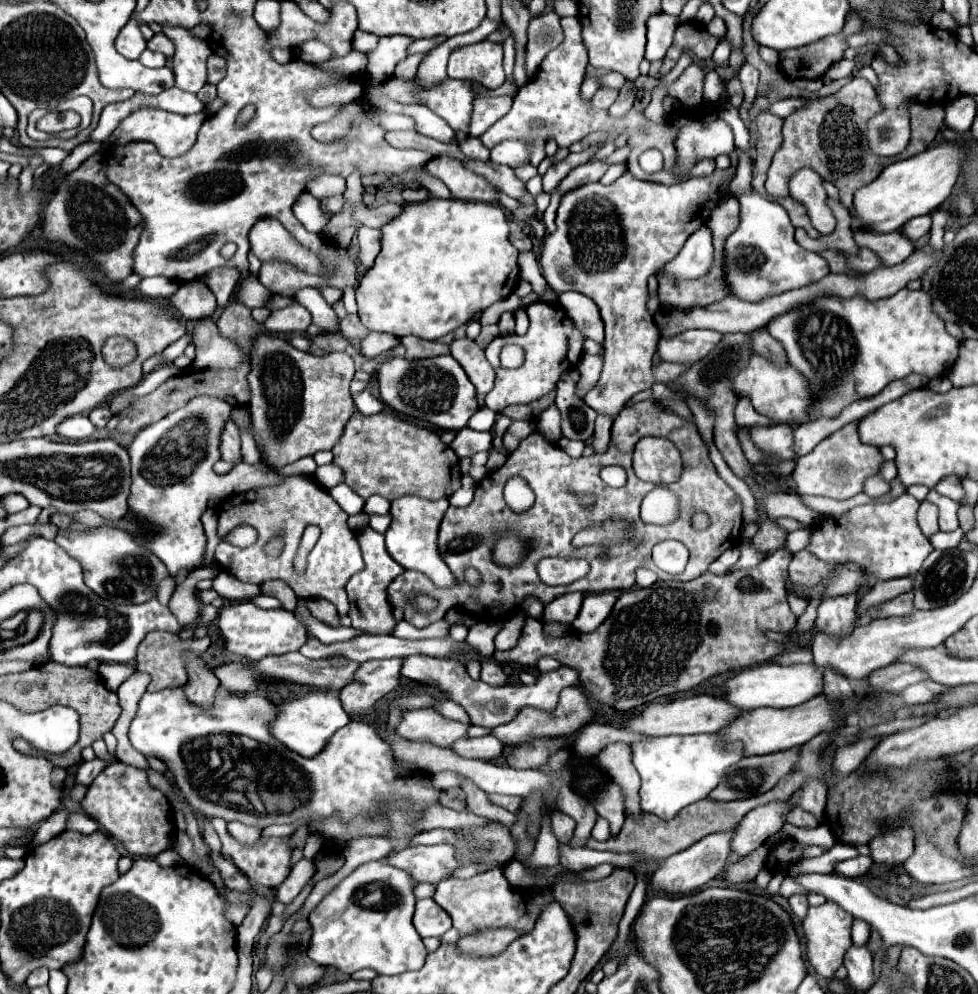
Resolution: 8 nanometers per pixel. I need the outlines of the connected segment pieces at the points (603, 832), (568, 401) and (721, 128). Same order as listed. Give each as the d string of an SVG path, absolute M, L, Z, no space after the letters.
M599 818L597 824L593 826L593 838L599 841L606 841L610 838L610 826L605 818Z
M575 372L565 374L557 384L557 408L561 412L561 430L565 438L589 440L595 428L595 410L575 396L575 384L579 376Z
M721 118L713 122L685 122L679 130L675 146L679 152L675 174L679 176L687 176L697 160L731 154L735 148L731 126Z

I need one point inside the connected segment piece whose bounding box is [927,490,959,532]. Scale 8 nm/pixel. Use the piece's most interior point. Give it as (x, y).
(948, 522)

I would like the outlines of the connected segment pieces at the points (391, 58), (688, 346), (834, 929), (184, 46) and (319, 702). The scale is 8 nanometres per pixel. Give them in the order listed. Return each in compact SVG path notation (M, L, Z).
M381 36L375 50L369 52L369 64L365 74L375 80L389 80L395 66L407 58L409 46L415 42L411 36Z
M687 330L673 338L659 338L657 356L661 362L695 364L707 356L721 340L719 332L713 330Z
M827 900L821 906L811 906L805 920L803 920L803 932L807 940L807 960L815 968L815 972L821 978L833 978L839 966L843 966L843 956L851 942L851 914L847 914L843 908L839 908L835 902Z
M163 28L165 36L175 42L175 56L173 56L173 74L175 86L197 94L207 82L207 68L205 62L213 54L205 40L195 38L185 28Z
M313 688L305 696L281 702L281 714L277 716L275 724L271 726L271 734L279 742L283 742L287 748L291 748L293 752L311 758L311 756L319 754L321 748L325 748L327 740L331 740L331 736L349 722L351 722L351 718L341 706L339 692L325 690L325 688Z

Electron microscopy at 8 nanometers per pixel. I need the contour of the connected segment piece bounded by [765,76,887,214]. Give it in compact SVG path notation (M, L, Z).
M853 76L849 84L831 96L811 98L805 108L785 118L783 146L775 154L765 182L767 194L773 198L787 198L787 180L791 180L799 168L813 168L823 180L839 188L841 204L853 214L855 190L873 182L887 164L865 146L865 122L877 112L881 112L881 102L877 100L875 88L861 76Z

